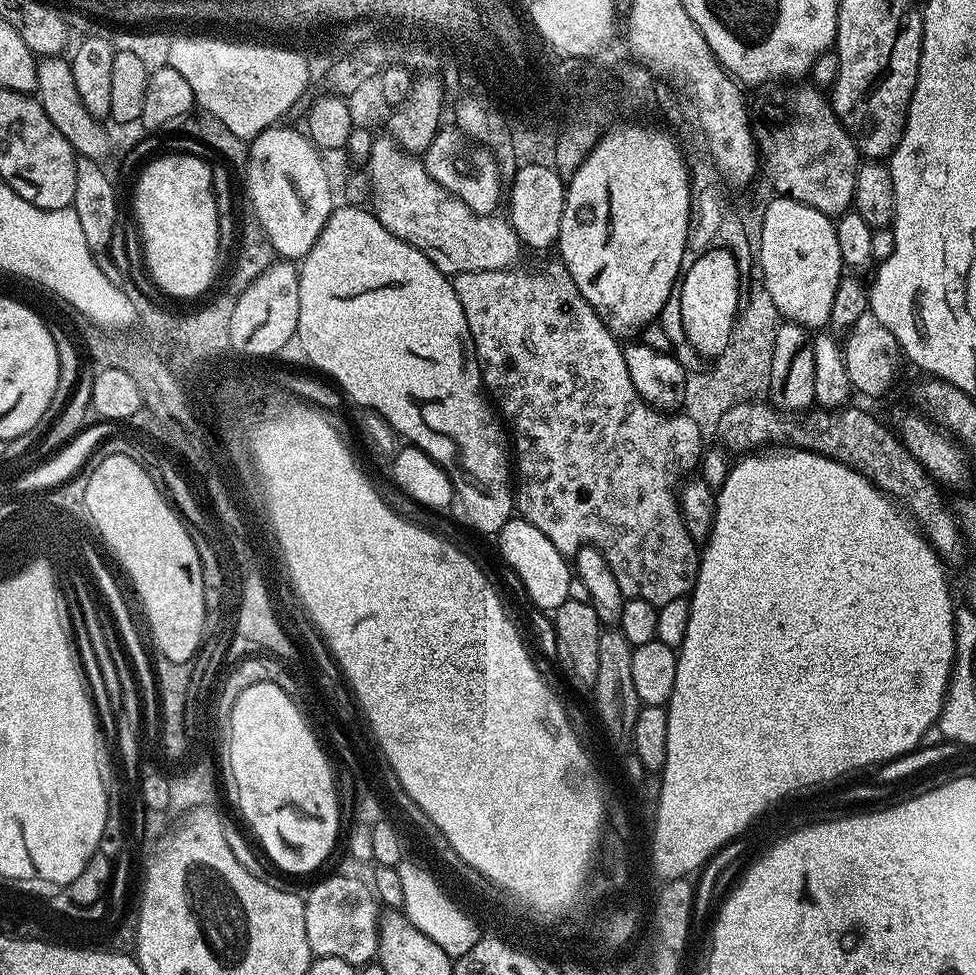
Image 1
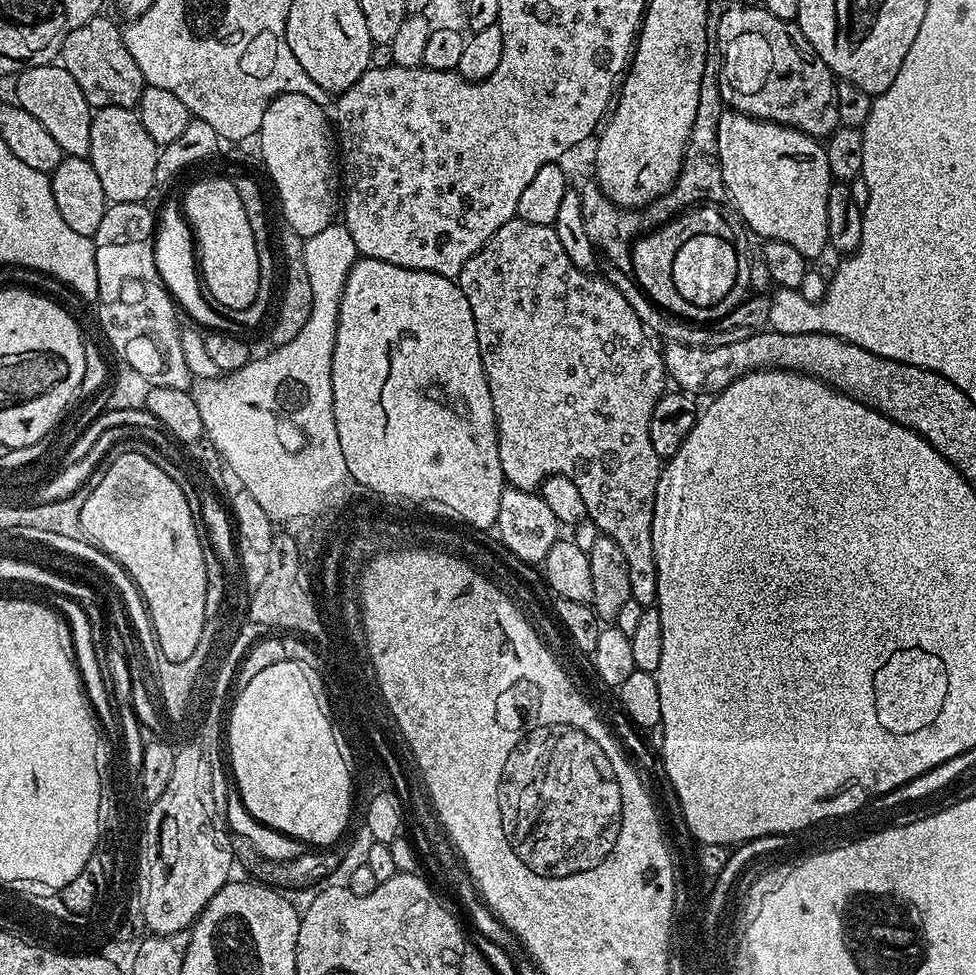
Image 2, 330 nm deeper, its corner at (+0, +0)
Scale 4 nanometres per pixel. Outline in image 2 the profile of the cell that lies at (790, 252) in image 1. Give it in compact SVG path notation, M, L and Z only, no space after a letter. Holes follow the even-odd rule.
M725 110L722 118L718 118L718 158L731 203L736 203L750 231L757 232L764 240L787 242L798 250L798 254L809 258L826 252L826 194L834 181L826 162L824 144L817 137L807 136L797 128L787 128L769 120L755 120L741 112Z

